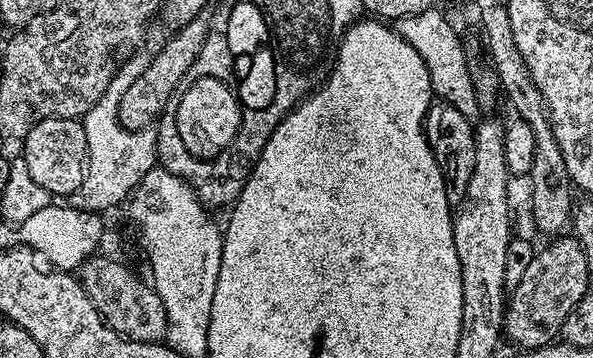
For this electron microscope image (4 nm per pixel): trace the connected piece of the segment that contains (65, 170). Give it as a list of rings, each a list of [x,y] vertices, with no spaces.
[[[50,117],[41,119],[22,138],[23,153],[21,159],[25,167],[29,167],[33,180],[41,183],[45,191],[49,191],[56,198],[70,198],[81,187],[83,177],[87,173],[87,144],[82,120],[74,117]]]

